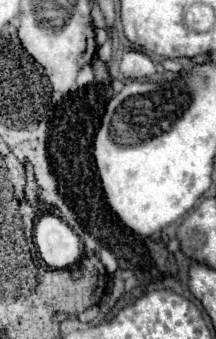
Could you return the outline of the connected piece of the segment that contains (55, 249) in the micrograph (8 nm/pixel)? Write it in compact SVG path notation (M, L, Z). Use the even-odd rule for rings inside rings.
M44 212L38 216L38 224L34 226L34 240L42 260L54 270L70 268L80 260L82 242L74 230L54 212Z

